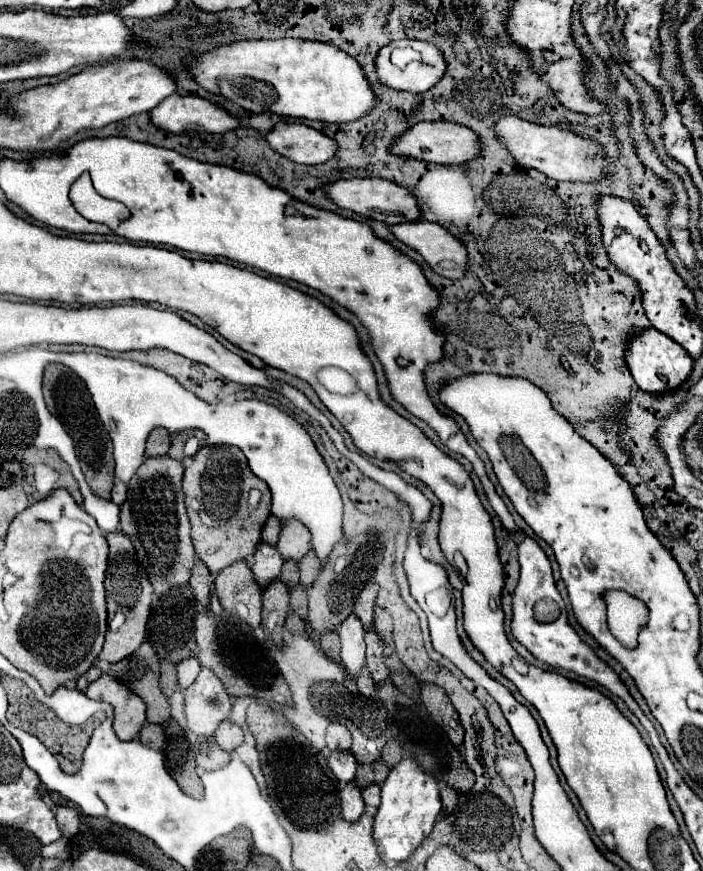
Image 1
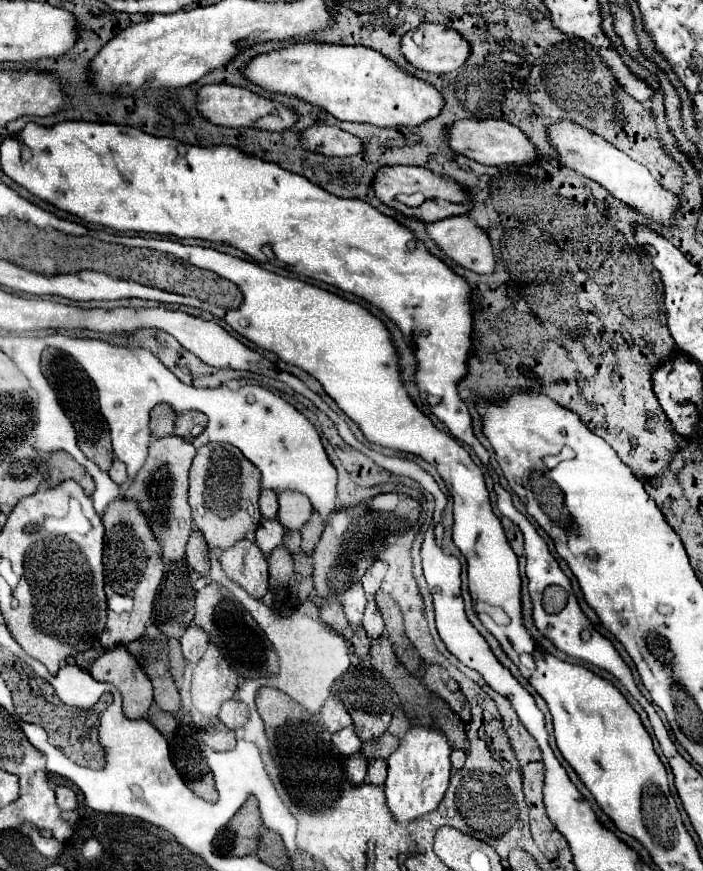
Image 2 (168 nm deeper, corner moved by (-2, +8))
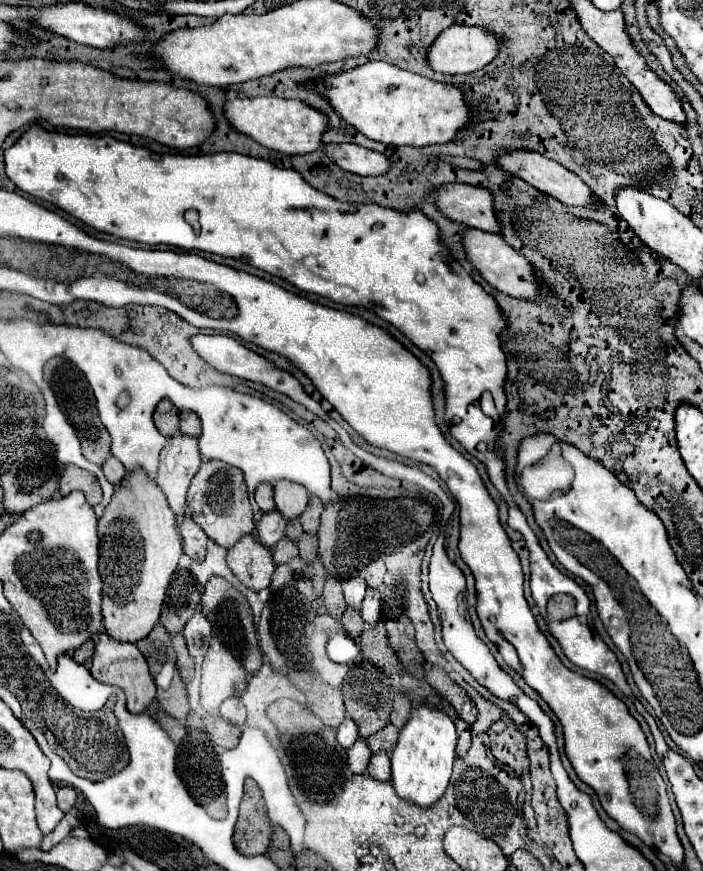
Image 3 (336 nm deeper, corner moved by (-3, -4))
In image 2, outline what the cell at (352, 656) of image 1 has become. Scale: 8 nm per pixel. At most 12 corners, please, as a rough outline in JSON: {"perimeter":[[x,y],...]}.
{"perimeter":[[360,583],[342,595],[350,627],[362,625],[364,591]]}

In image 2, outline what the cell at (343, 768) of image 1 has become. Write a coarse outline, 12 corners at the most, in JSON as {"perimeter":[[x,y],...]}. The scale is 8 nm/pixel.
{"perimeter":[[352,727],[332,735],[332,743],[344,757],[358,753],[362,741]]}

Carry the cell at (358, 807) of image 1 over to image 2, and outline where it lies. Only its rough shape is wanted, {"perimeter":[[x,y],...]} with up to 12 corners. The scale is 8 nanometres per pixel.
{"perimeter":[[366,757],[348,759],[348,781],[356,787],[366,781]]}

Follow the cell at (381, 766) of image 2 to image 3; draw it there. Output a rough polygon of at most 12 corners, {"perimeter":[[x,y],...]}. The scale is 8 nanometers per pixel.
{"perimeter":[[385,751],[371,755],[367,773],[379,781],[391,779]]}

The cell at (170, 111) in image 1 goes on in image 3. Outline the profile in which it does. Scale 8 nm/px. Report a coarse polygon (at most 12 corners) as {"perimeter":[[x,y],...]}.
{"perimeter":[[233,99],[233,127],[267,149],[321,149],[327,115],[297,99]]}

